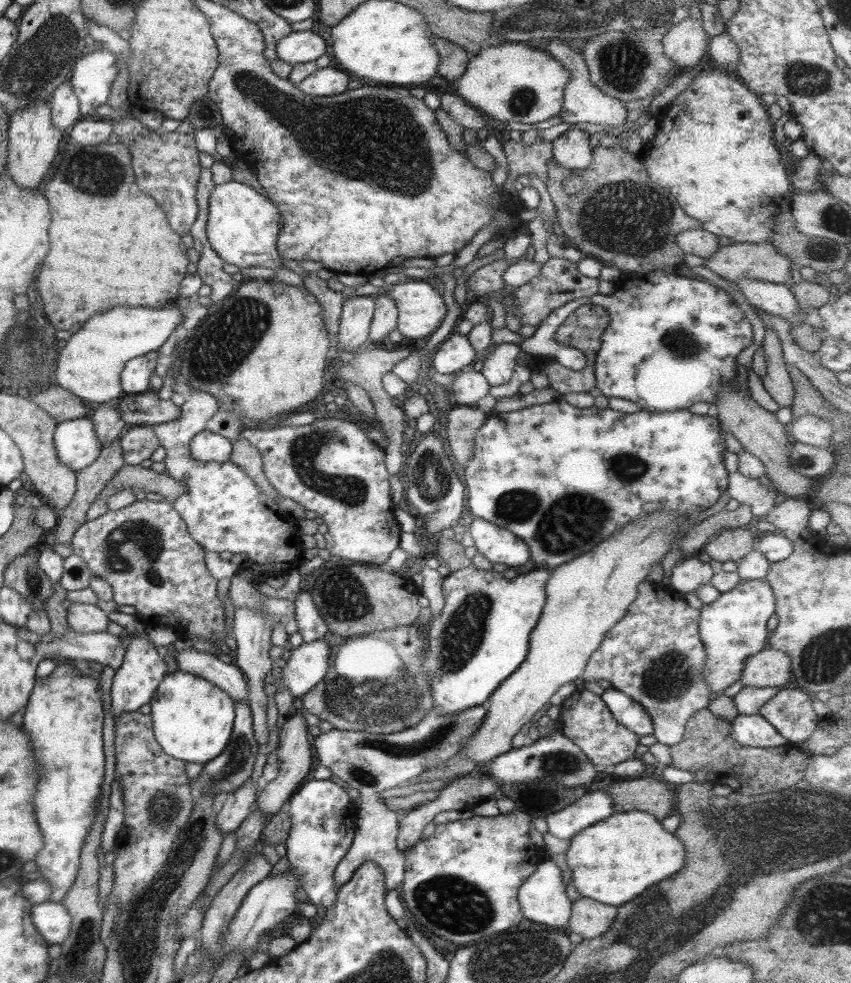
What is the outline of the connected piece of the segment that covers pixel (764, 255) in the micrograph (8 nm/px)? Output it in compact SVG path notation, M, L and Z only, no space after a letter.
M731 243L719 246L715 253L703 259L703 266L713 271L722 279L730 282L742 278L757 279L770 283L784 283L790 281L790 268L793 264L784 256L781 256L773 245L765 243Z

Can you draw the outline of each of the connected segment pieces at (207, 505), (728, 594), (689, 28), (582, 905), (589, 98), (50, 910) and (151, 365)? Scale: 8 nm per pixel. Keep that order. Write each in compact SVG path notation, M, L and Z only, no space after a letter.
M193 391L191 396L187 398L187 402L183 402L180 406L181 415L164 424L157 424L151 427L155 438L159 440L159 446L165 451L165 459L162 461L165 465L164 474L169 478L181 483L186 489L175 500L172 500L172 507L178 512L181 520L186 524L186 532L189 537L203 548L204 552L229 552L231 554L245 554L246 560L243 562L244 574L247 578L241 578L240 574L235 572L230 577L230 585L228 587L228 597L234 608L243 608L256 610L261 614L266 614L272 624L283 626L283 630L288 635L297 632L295 622L295 607L291 600L281 598L269 598L257 591L257 586L263 583L268 576L281 577L290 570L296 570L302 560L301 551L304 550L299 534L296 519L285 514L277 507L277 498L271 498L264 495L259 487L253 484L253 480L249 476L245 476L245 472L233 464L230 460L223 464L216 462L195 462L189 454L189 442L193 436L196 436L205 428L205 422L218 410L219 402L215 396L211 396L208 392Z
M740 579L737 586L720 593L713 602L700 608L698 633L706 652L703 682L710 693L721 694L725 688L740 680L744 662L767 648L770 634L765 629L765 621L773 613L774 594L765 579Z
M685 17L668 29L661 40L663 54L681 69L697 69L707 48L708 35L701 27L701 20Z
M578 898L571 904L571 915L564 931L575 932L583 939L595 939L611 926L616 915L617 907L600 904L589 898Z
M550 38L545 39L544 42L545 48L543 50L571 73L570 82L564 88L563 103L558 113L560 122L567 122L567 124L591 122L591 124L606 124L609 127L622 125L627 113L625 107L623 107L623 102L601 94L594 86L589 84L588 69L580 54L570 50L570 46L567 45L565 40Z
M47 900L37 906L33 905L29 916L48 945L61 945L69 936L72 920L61 902Z
M159 349L137 356L125 362L119 376L123 394L139 394L149 388L149 376L154 373Z

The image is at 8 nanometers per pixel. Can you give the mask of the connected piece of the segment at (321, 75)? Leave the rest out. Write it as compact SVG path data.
M327 67L315 70L295 85L307 95L333 96L333 94L341 94L345 90L345 84L347 84L347 76L343 72Z

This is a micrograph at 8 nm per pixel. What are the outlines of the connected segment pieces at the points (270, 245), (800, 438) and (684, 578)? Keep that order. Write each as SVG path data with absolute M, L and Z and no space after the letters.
M232 180L215 184L208 198L205 236L213 252L224 263L238 268L265 267L275 270L283 266L276 251L279 217L275 204L265 199L263 194L255 192L249 185Z
M799 416L791 424L791 437L794 442L817 448L829 448L833 430L831 424L817 416Z
M694 555L682 557L668 574L671 589L681 594L694 592L698 586L710 582L713 570L709 563L695 559Z

